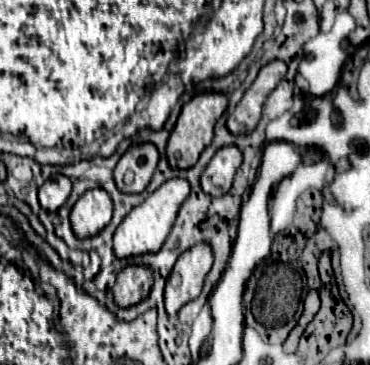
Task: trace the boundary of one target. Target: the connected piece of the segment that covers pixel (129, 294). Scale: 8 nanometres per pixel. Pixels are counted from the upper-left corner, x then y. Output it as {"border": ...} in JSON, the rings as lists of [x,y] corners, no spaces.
{"border":[[[143,266],[123,268],[117,274],[117,282],[113,286],[113,296],[117,306],[127,308],[141,302],[143,298],[147,298],[151,284],[153,284],[151,268],[143,268]]]}

